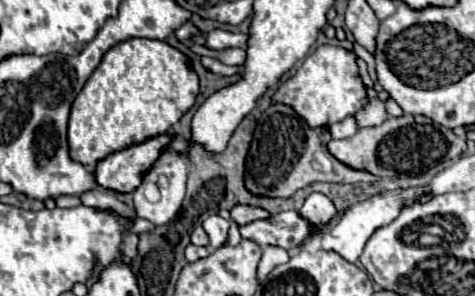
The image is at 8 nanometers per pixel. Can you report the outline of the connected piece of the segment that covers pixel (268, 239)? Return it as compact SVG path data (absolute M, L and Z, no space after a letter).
M284 211L262 221L240 225L240 235L258 245L278 245L286 251L306 245L310 235L310 223L298 217L296 211Z

